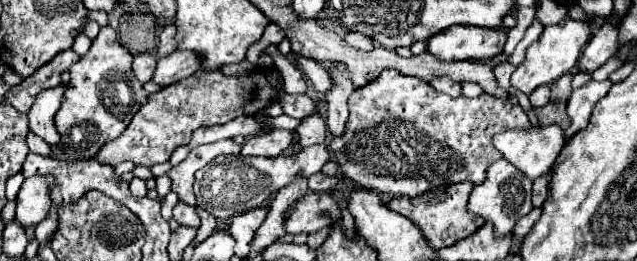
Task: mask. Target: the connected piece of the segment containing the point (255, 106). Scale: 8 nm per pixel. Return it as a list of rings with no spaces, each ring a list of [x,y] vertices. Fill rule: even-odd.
[[[259,67],[243,79],[227,77],[221,71],[197,71],[179,83],[151,93],[147,103],[135,113],[135,119],[131,119],[127,131],[107,143],[107,147],[95,155],[95,161],[111,163],[111,167],[121,161],[133,161],[145,167],[169,161],[173,149],[189,143],[195,129],[227,123],[239,115],[255,115],[265,109],[273,101],[273,89],[263,75],[265,69]]]

